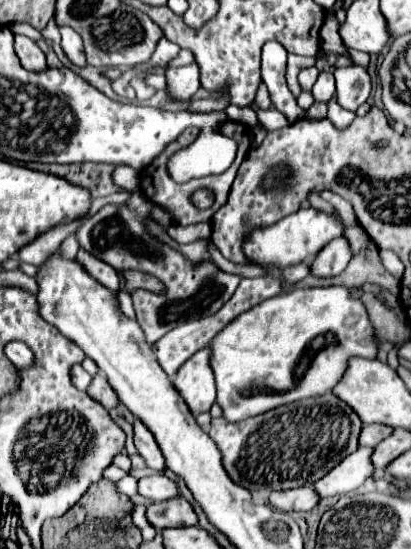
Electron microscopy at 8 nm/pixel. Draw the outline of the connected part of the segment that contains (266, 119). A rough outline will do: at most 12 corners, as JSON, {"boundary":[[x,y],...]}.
{"boundary":[[255,102],[259,122],[267,130],[277,130],[289,126],[287,118],[279,110],[269,108],[261,110]]}

